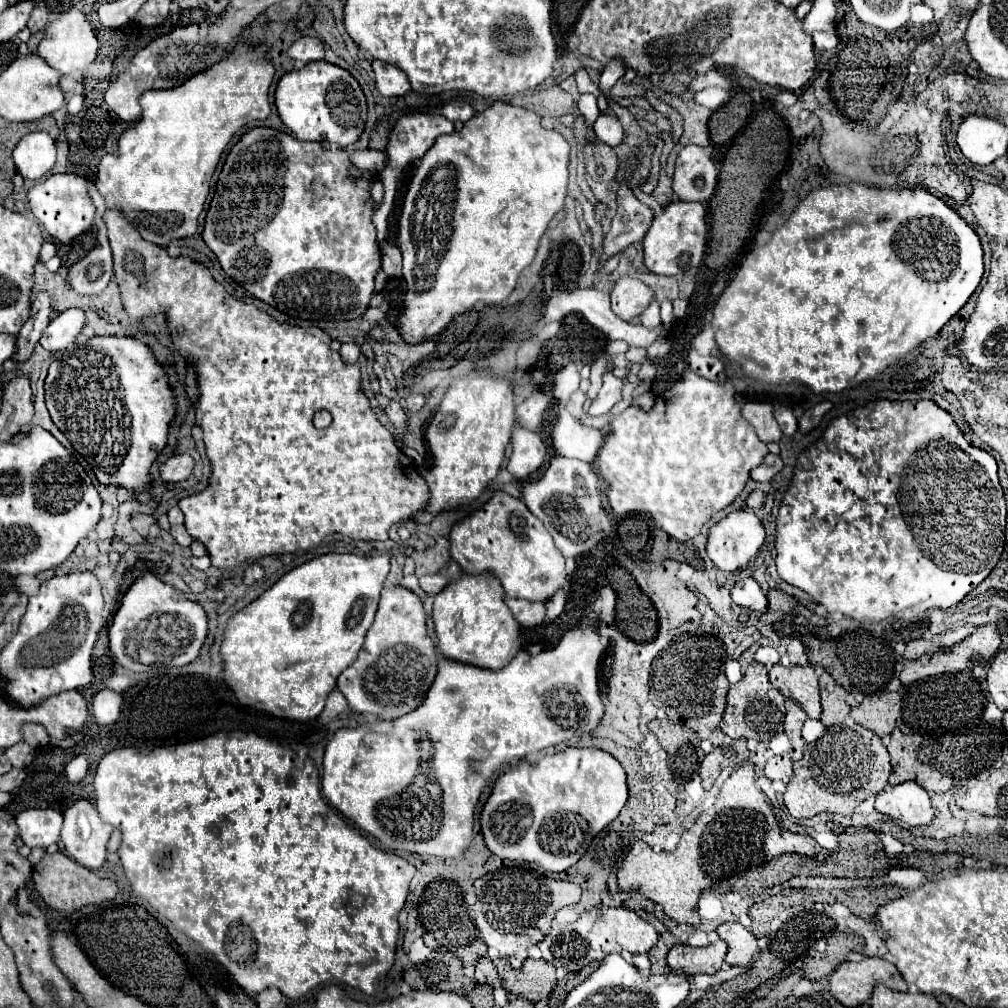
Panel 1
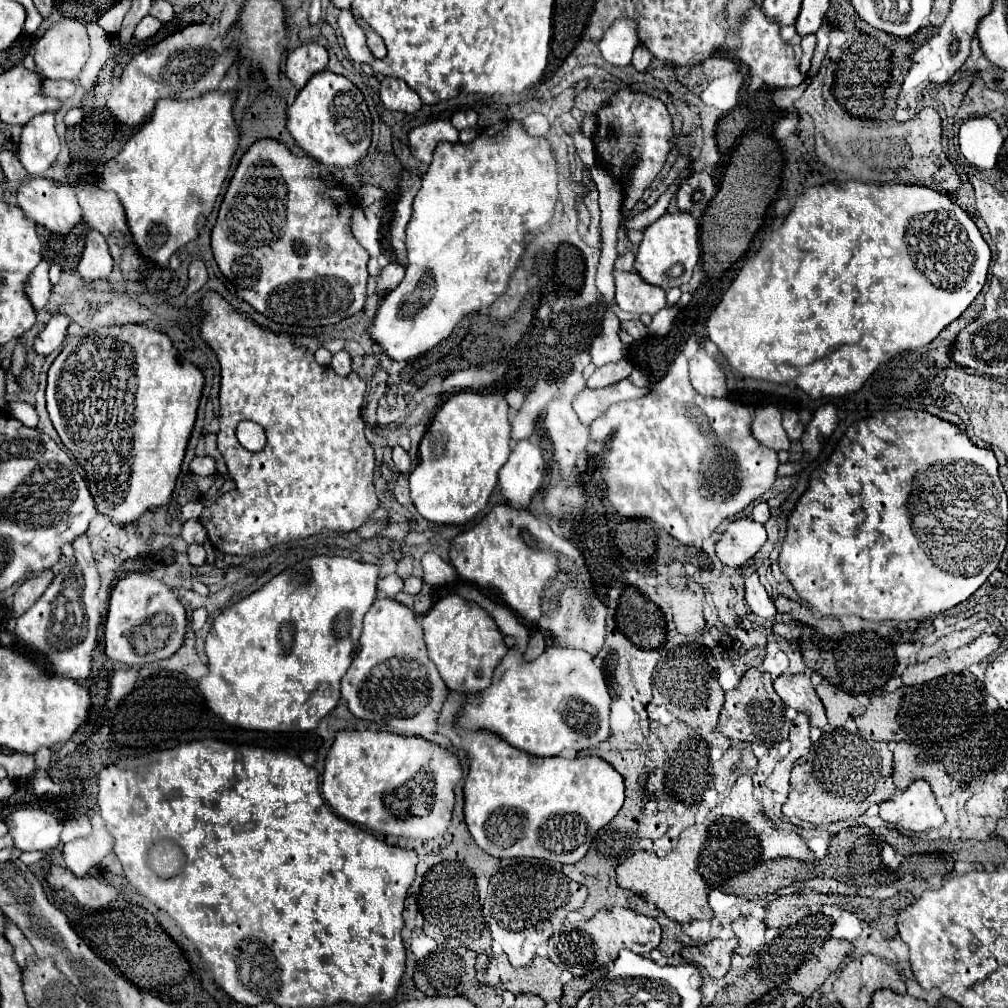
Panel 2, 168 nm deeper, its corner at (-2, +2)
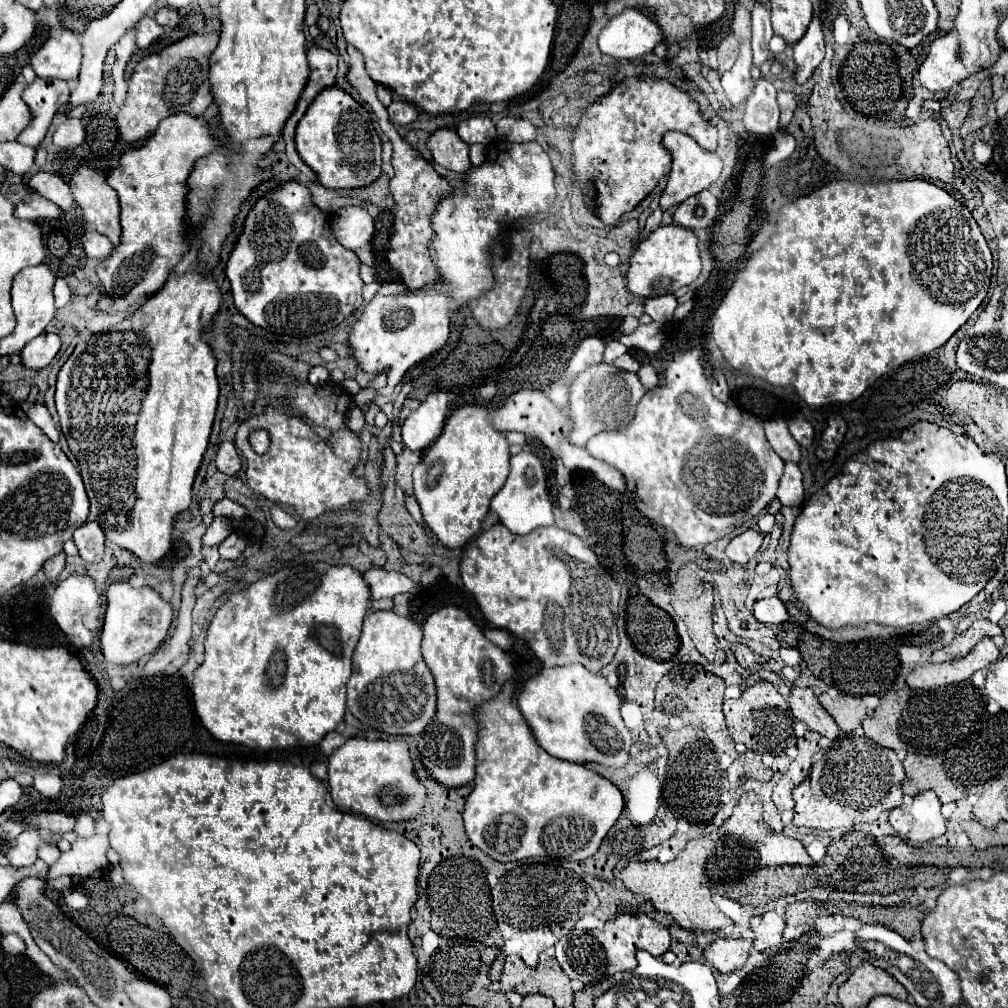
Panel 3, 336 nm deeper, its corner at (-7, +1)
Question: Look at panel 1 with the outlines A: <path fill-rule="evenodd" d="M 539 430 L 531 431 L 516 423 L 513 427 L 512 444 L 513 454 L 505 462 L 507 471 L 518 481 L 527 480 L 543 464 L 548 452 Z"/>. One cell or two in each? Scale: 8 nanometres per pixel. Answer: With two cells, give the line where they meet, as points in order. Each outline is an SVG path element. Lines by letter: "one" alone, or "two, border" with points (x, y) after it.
A: one

